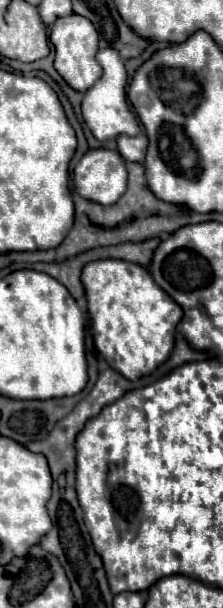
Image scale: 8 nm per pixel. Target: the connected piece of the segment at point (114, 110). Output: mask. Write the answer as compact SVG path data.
M101 49L97 53L97 61L103 67L103 75L101 79L85 91L83 97L83 119L87 123L87 127L91 129L91 133L99 139L99 141L107 141L107 139L115 139L117 135L137 135L139 133L139 125L137 119L127 103L127 95L125 95L125 87L127 87L127 71L125 65L119 57L117 51L113 49Z

